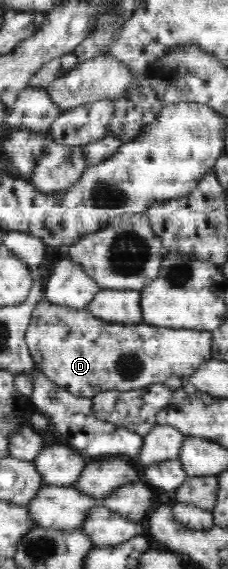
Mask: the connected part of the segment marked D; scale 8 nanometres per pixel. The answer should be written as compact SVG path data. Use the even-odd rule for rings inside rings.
M44 297L25 332L35 366L68 392L93 400L108 390L136 390L152 384L180 388L204 362L212 361L212 341L211 331L106 322L85 308L52 304Z

